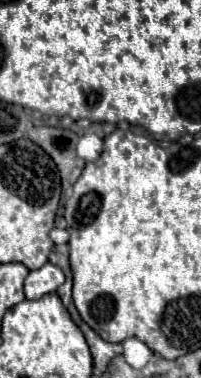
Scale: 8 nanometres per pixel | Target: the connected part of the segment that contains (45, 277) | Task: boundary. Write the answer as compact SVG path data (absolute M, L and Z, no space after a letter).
M45 263L41 269L31 271L29 277L25 279L25 297L39 299L47 293L53 293L59 285L63 285L63 281L65 281L63 271L53 263Z

